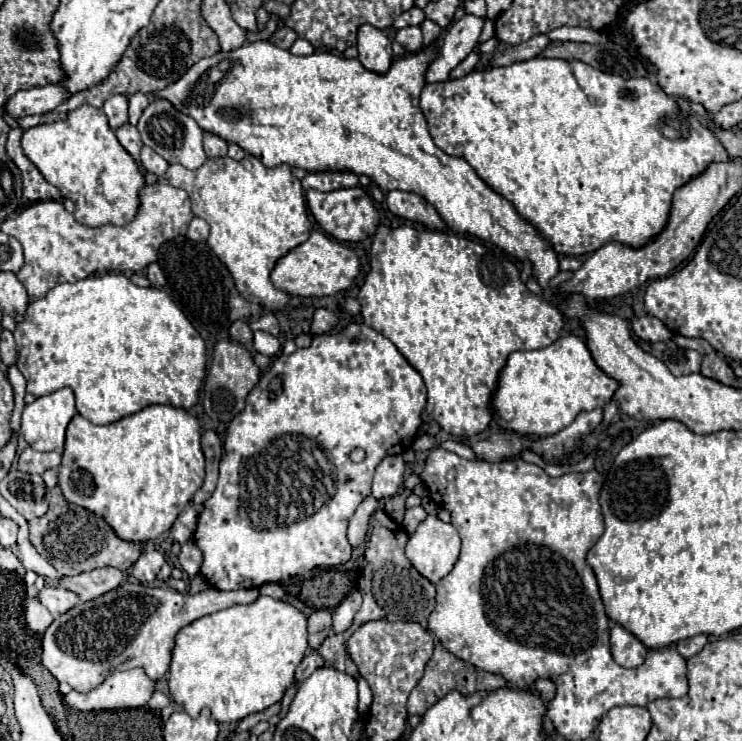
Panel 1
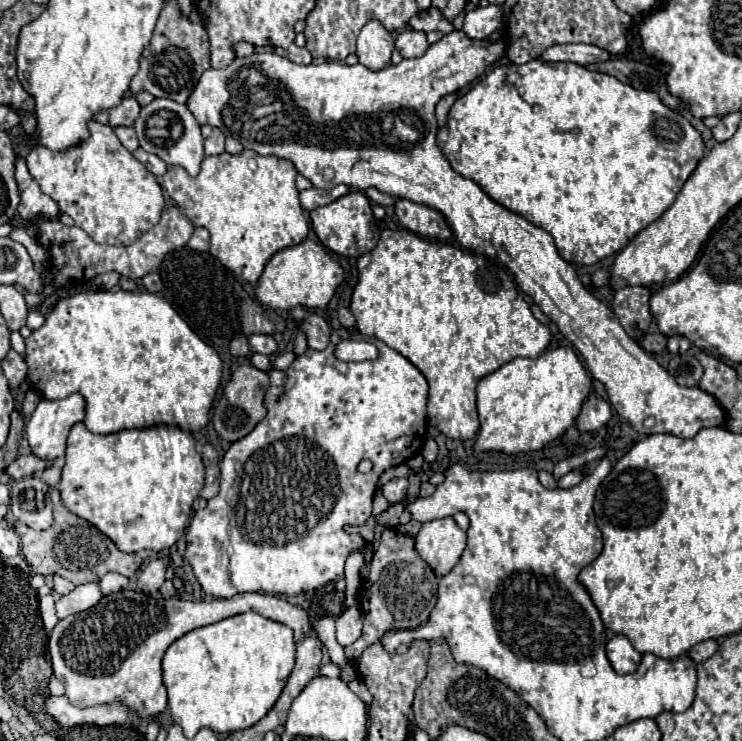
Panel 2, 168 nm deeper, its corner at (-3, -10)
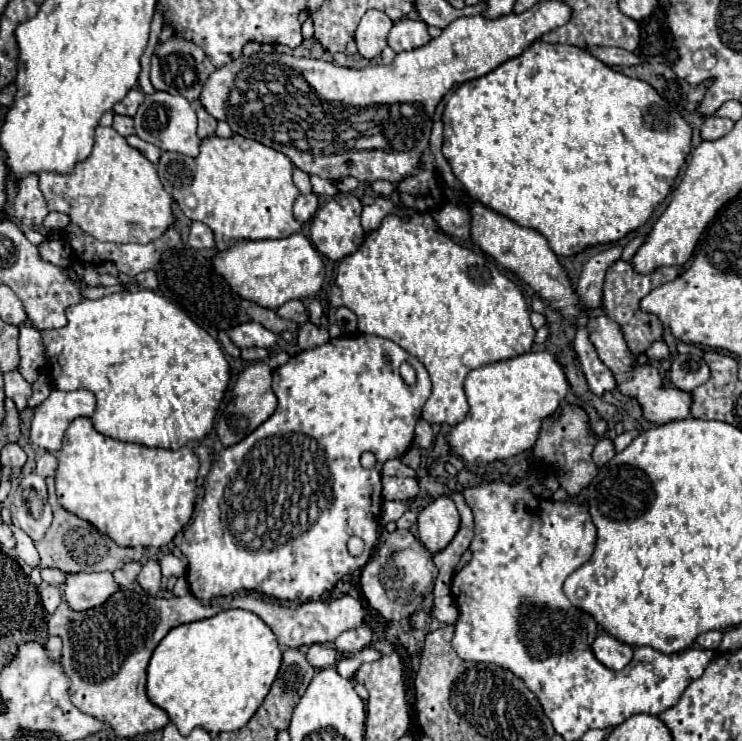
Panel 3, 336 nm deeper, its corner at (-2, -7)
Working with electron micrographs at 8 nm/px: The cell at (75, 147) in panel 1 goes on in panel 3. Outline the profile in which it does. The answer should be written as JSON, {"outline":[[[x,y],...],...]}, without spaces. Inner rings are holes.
{"outline":[[[97,127],[95,131],[95,145],[91,155],[77,163],[71,173],[39,173],[39,187],[47,199],[51,211],[61,211],[69,215],[71,223],[79,225],[85,233],[93,235],[99,241],[113,241],[113,243],[149,243],[157,239],[169,225],[173,225],[175,217],[171,213],[171,195],[165,193],[155,165],[137,149],[129,147],[125,137],[121,137],[113,127]]]}

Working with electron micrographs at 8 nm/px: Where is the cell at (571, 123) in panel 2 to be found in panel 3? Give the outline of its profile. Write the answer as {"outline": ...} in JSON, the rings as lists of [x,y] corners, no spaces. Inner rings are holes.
{"outline":[[[535,41],[525,53],[519,57],[513,57],[493,69],[491,73],[467,81],[457,87],[455,93],[451,93],[445,113],[443,113],[443,155],[451,165],[453,175],[459,179],[459,183],[465,187],[469,195],[473,195],[483,205],[491,207],[493,211],[517,221],[523,227],[531,227],[547,237],[549,247],[557,255],[577,255],[585,251],[587,247],[603,245],[603,243],[617,243],[623,237],[627,237],[631,231],[637,231],[647,223],[647,219],[653,215],[653,211],[665,201],[669,195],[675,177],[679,175],[679,169],[685,163],[685,157],[691,151],[691,127],[689,123],[677,115],[671,105],[657,95],[657,91],[647,85],[645,81],[631,79],[623,73],[613,71],[611,67],[597,61],[593,55],[585,53],[585,49],[573,47],[573,45],[561,45],[561,43],[543,43]]]}

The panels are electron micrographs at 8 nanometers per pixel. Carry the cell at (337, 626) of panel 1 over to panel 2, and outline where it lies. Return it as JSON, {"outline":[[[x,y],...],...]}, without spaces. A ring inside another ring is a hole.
{"outline":[[[358,606],[346,608],[336,618],[336,640],[340,646],[354,644],[362,634],[362,612]]]}

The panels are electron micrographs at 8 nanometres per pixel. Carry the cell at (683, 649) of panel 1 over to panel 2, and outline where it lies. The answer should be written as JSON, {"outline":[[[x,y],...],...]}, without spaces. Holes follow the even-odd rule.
{"outline":[[[704,640],[704,642],[698,642],[696,646],[692,646],[690,652],[688,652],[688,656],[690,656],[694,662],[704,662],[704,660],[708,660],[716,650],[718,650],[718,642],[716,642],[716,640]]]}

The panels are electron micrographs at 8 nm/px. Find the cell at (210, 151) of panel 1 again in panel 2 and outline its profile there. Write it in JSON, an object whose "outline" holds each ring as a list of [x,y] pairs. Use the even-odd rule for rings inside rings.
{"outline":[[[202,126],[204,136],[204,152],[206,156],[216,156],[224,152],[224,134],[214,126]]]}

